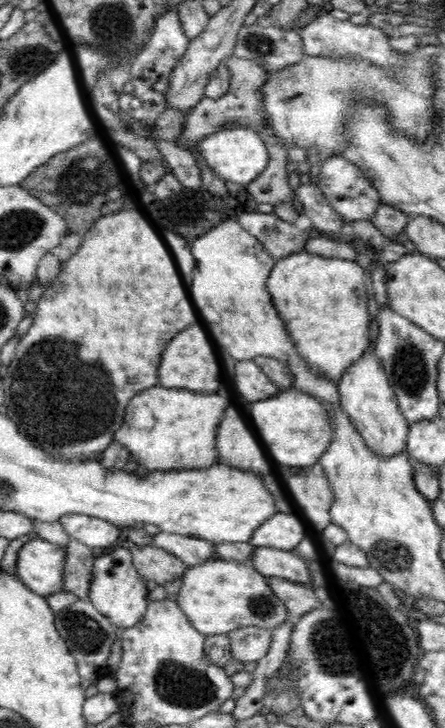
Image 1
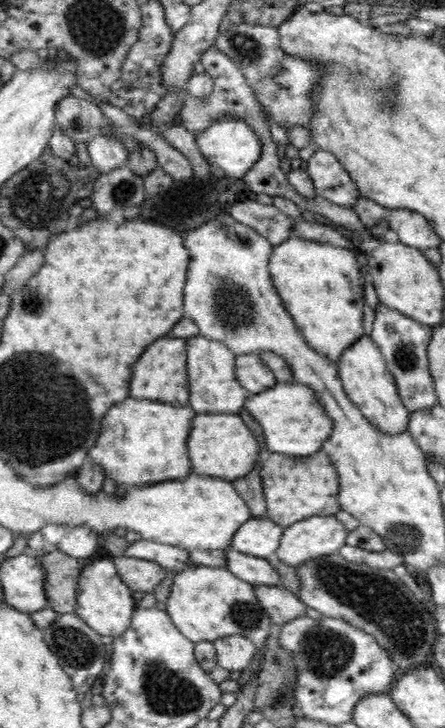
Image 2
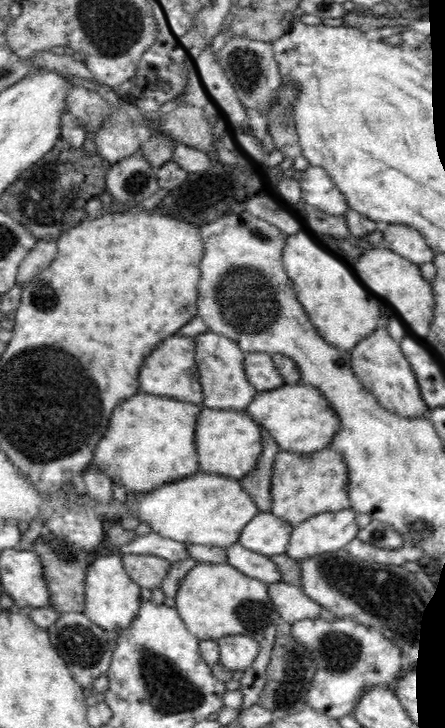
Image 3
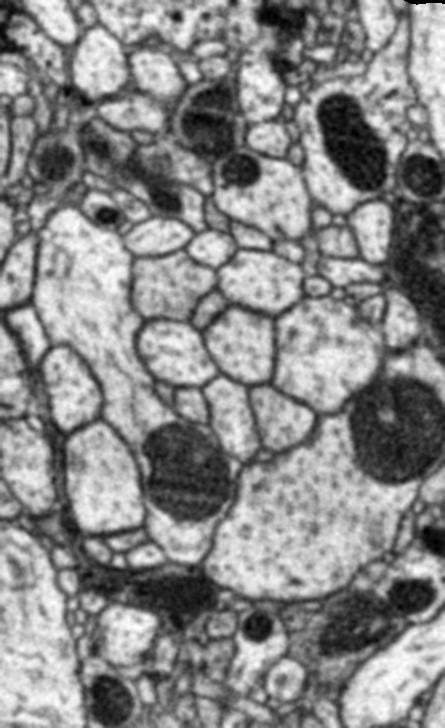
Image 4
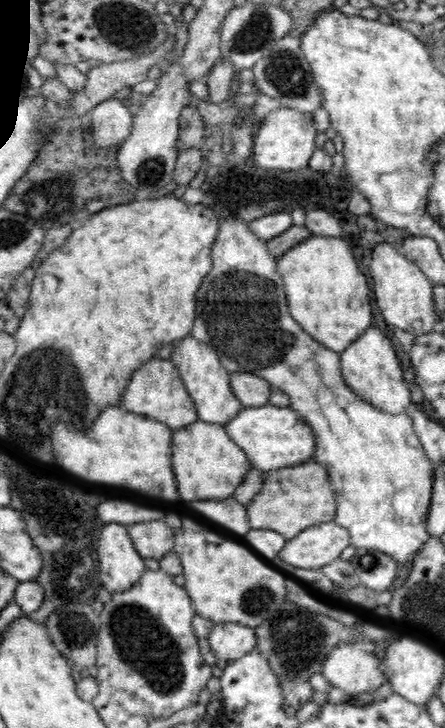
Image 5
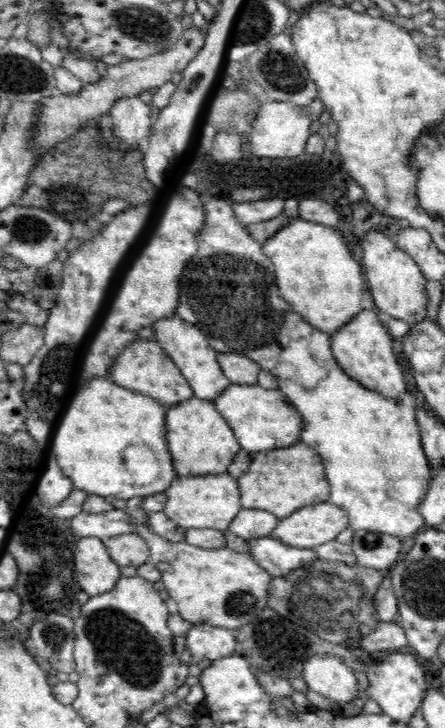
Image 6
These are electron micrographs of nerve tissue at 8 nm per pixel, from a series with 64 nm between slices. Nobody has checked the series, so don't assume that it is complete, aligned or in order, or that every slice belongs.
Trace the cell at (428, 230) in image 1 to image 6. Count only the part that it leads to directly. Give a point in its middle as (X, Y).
(418, 243)

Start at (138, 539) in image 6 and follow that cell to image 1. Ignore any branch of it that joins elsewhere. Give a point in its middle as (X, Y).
(161, 566)

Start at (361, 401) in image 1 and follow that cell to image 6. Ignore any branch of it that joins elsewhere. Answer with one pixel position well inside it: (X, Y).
(365, 347)

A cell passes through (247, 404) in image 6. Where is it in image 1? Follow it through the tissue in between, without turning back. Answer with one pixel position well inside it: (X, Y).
(295, 429)

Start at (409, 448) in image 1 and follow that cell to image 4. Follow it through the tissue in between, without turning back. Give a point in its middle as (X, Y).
(12, 285)

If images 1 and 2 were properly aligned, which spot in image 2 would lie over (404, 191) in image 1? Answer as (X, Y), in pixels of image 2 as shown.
(385, 180)

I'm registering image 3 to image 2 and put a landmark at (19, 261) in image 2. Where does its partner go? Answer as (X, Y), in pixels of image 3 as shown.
(30, 256)

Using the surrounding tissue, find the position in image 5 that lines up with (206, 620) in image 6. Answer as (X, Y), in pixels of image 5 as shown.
(226, 617)

